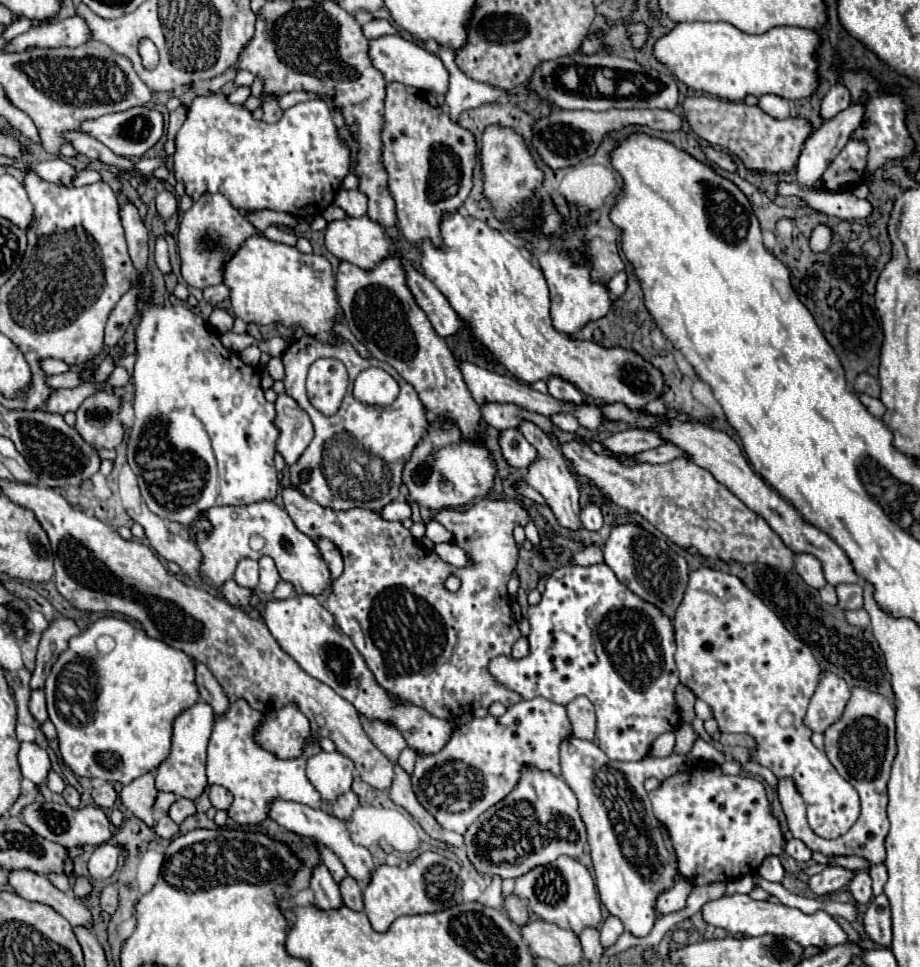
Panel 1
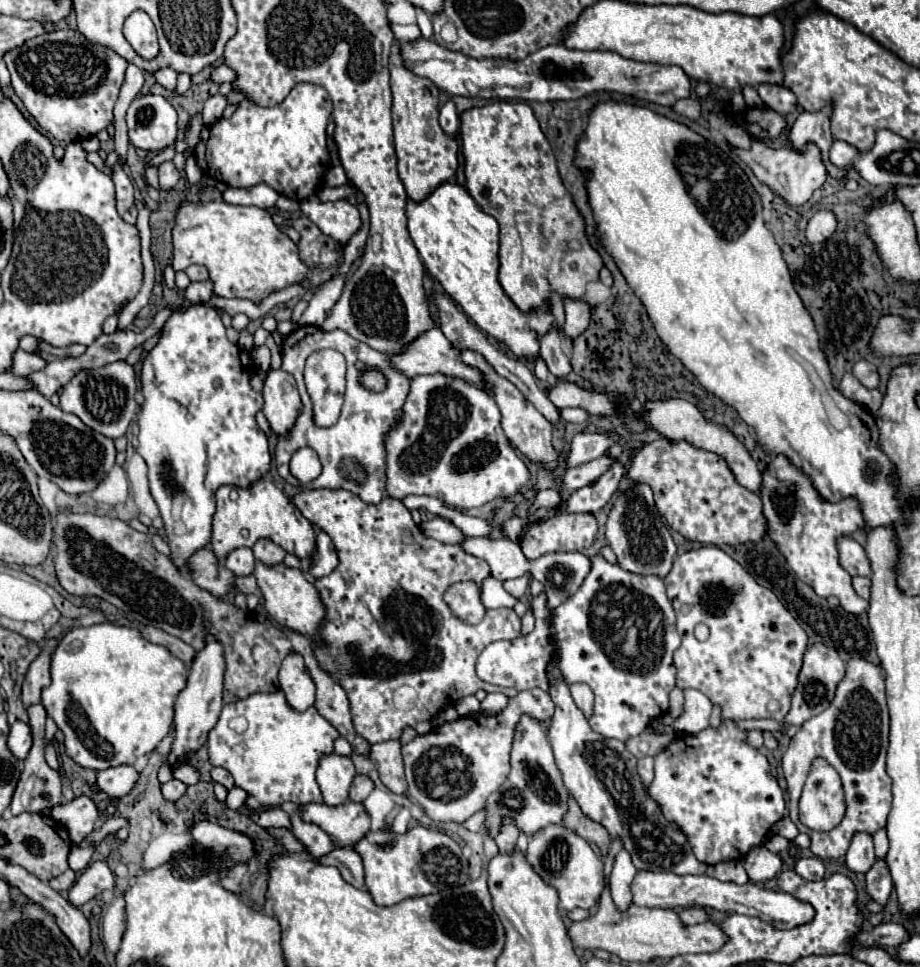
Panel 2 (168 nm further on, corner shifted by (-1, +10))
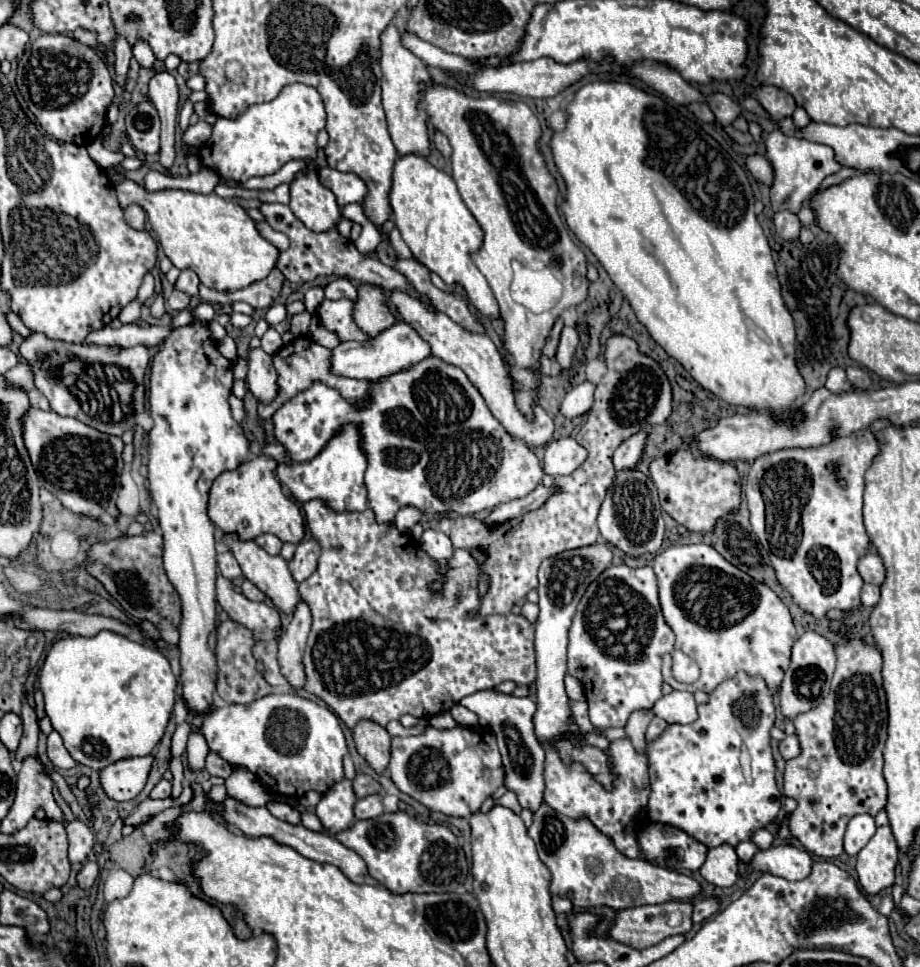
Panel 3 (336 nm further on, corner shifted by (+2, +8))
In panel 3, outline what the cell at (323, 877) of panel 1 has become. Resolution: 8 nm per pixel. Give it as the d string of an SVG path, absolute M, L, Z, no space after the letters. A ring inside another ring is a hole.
M270 801L270 803L266 805L266 809L268 809L274 817L278 817L278 819L282 819L282 821L288 821L288 823L300 823L298 811L296 811L292 805L288 805L288 803Z

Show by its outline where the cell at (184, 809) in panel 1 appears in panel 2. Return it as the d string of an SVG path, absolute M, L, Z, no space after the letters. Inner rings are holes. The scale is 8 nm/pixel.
M171 779L169 783L165 783L165 785L161 787L161 791L163 791L163 797L165 797L167 801L179 801L179 799L185 795L187 787L185 787L181 781Z

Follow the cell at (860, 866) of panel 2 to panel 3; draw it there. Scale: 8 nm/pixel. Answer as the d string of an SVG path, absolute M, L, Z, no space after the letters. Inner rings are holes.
M856 815L850 819L846 833L844 833L844 851L848 855L856 855L874 835L876 825L872 815Z

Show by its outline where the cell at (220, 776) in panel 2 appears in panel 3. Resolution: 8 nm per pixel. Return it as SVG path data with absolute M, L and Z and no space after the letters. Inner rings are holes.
M210 751L208 757L206 757L206 771L208 771L210 775L218 775L218 777L224 777L224 779L226 779L226 777L232 773L232 767L230 767L230 763L226 763L218 753Z

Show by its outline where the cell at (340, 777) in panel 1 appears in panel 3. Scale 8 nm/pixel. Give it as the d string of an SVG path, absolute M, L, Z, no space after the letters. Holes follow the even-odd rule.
M344 779L342 783L336 783L326 791L326 795L316 805L316 815L322 821L322 827L330 835L338 835L346 829L350 829L356 821L354 817L354 805L358 797L352 791L352 781Z

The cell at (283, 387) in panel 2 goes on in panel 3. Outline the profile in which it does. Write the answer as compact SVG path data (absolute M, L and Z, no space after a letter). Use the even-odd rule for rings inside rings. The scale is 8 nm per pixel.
M248 347L248 385L250 391L256 395L258 401L268 403L274 399L278 385L276 385L276 371L272 365L272 357L266 355L260 347Z

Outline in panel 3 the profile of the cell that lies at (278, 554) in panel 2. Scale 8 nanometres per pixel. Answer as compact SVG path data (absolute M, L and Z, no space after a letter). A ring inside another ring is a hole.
M266 533L266 535L258 535L256 537L256 543L270 555L280 555L280 547L282 547L282 541L272 535L272 533Z

